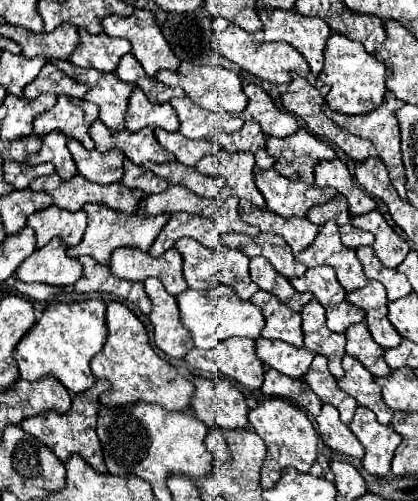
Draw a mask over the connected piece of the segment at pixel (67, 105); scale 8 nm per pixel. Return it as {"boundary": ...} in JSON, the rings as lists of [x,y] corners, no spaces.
{"boundary":[[[60,96],[52,110],[40,114],[34,120],[34,134],[44,136],[52,130],[60,130],[68,138],[74,138],[82,142],[84,148],[92,150],[94,142],[88,134],[88,128],[96,118],[98,118],[98,108],[92,102]]]}

